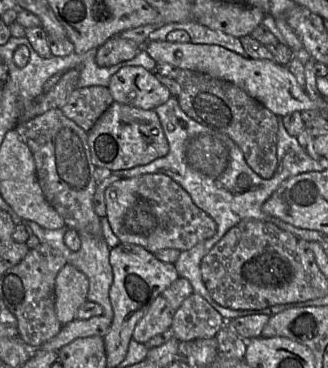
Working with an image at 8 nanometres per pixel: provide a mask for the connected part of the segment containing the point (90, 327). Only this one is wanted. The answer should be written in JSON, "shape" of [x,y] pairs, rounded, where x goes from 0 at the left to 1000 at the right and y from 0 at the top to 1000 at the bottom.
{"shape":[[[317,856],[259,870],[226,867],[195,883],[165,918],[137,929],[113,948],[177,957],[189,943],[238,918],[277,913],[308,913],[317,918],[335,894],[338,875],[341,870]]]}

